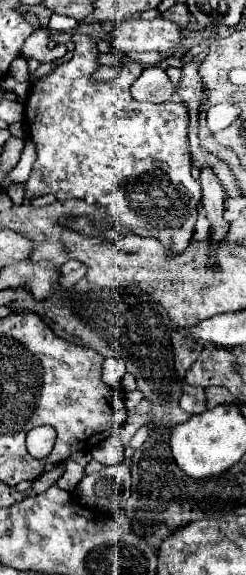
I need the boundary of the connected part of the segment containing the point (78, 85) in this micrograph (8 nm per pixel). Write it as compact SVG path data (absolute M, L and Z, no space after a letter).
M72 34L72 42L74 42L74 52L72 58L66 64L56 66L48 76L38 78L32 88L30 94L24 102L26 108L26 122L30 126L30 136L36 142L36 162L32 168L32 174L26 182L26 196L34 198L34 196L42 196L42 194L54 194L58 200L68 200L68 198L82 198L82 200L94 200L96 204L104 206L110 216L112 216L112 224L118 228L126 228L132 234L138 236L152 236L158 238L162 244L166 244L166 248L174 250L174 252L182 252L194 234L194 224L196 224L196 206L202 198L202 190L200 190L200 182L192 176L192 166L190 166L190 152L188 152L188 112L186 106L182 102L166 102L166 106L158 106L158 104L144 104L144 102L136 102L130 96L130 84L136 80L136 76L142 72L142 66L138 62L126 62L120 70L120 76L116 80L110 82L94 82L94 70L96 70L96 40L86 36L86 34Z

